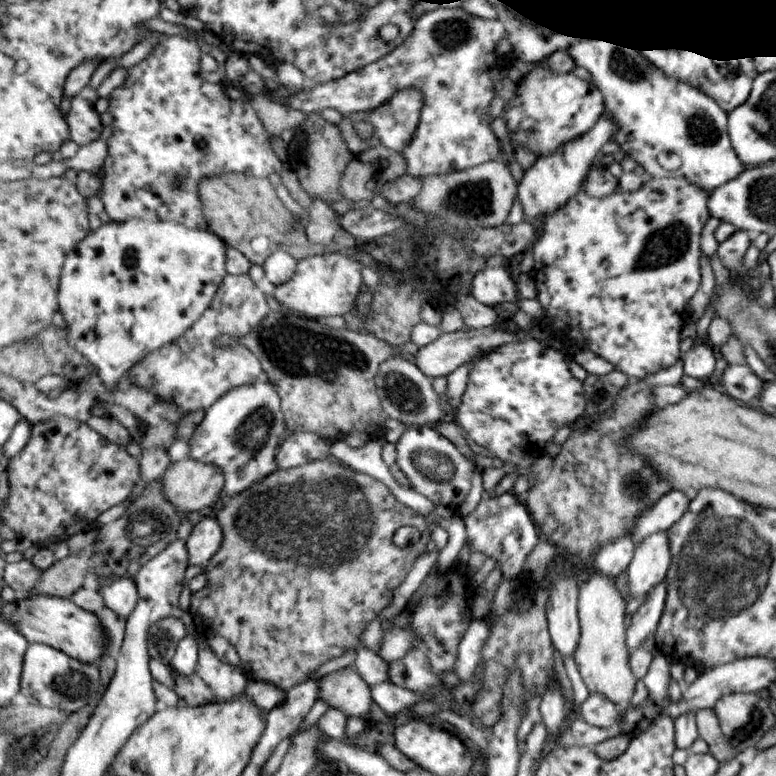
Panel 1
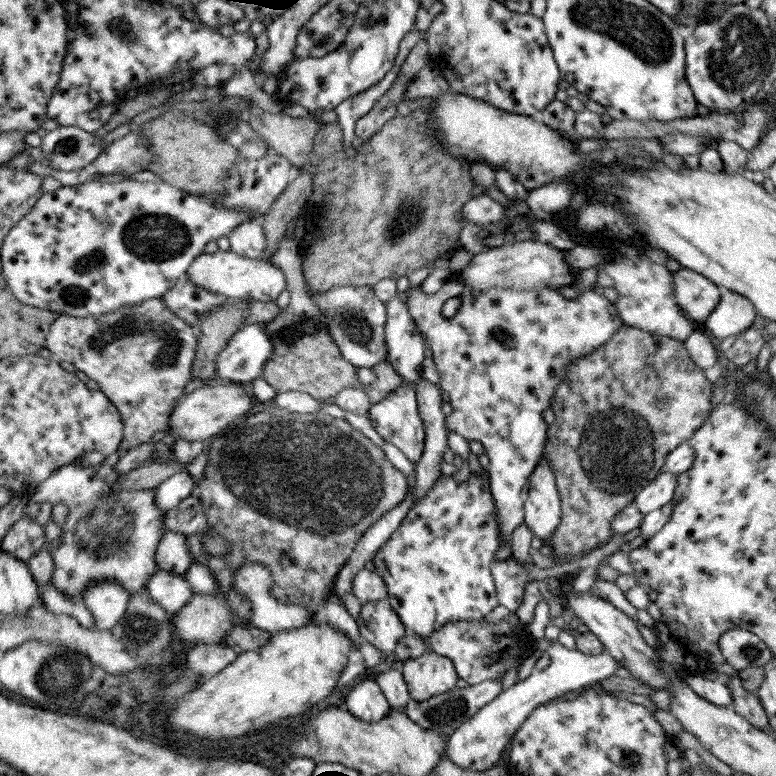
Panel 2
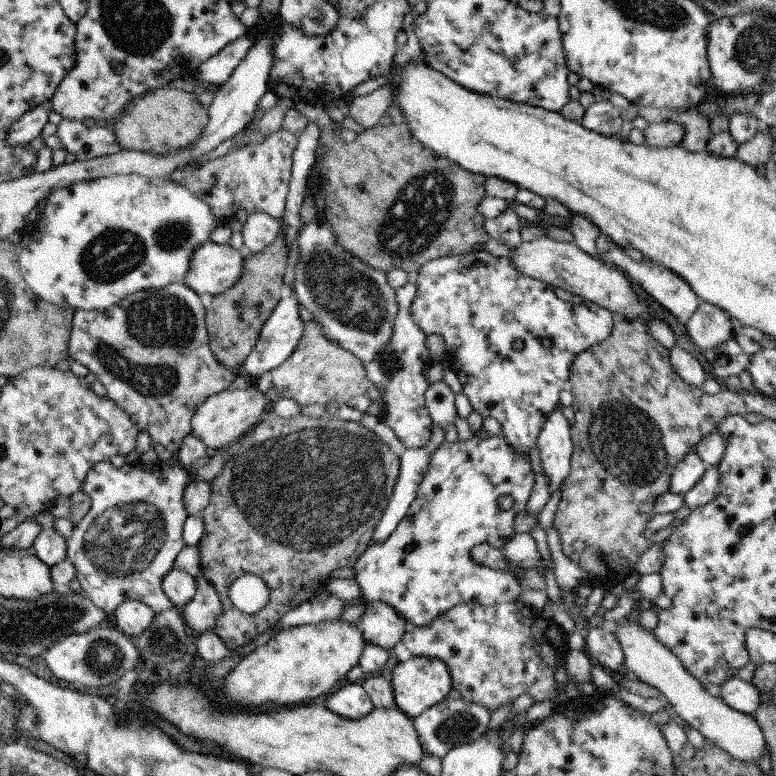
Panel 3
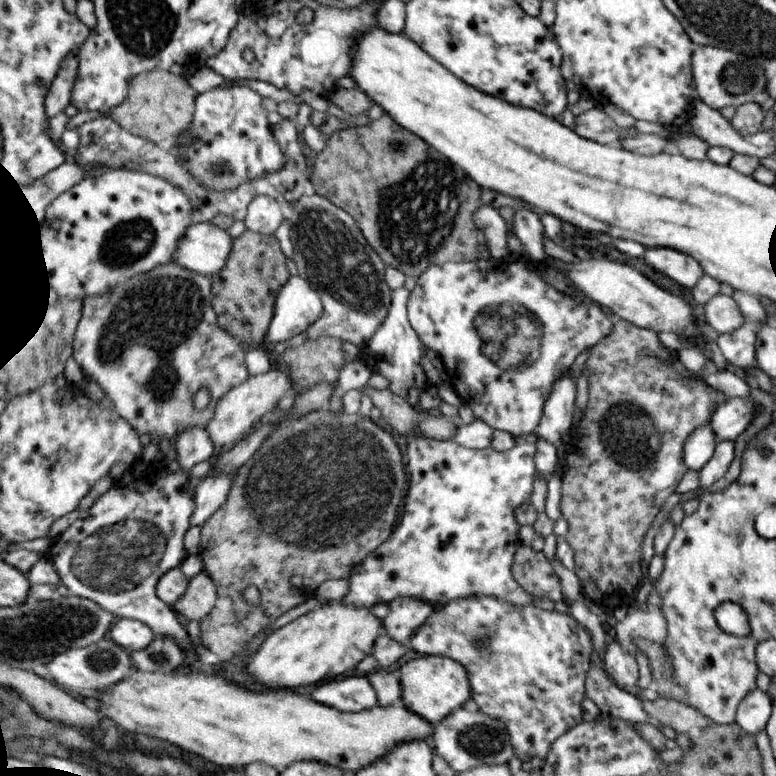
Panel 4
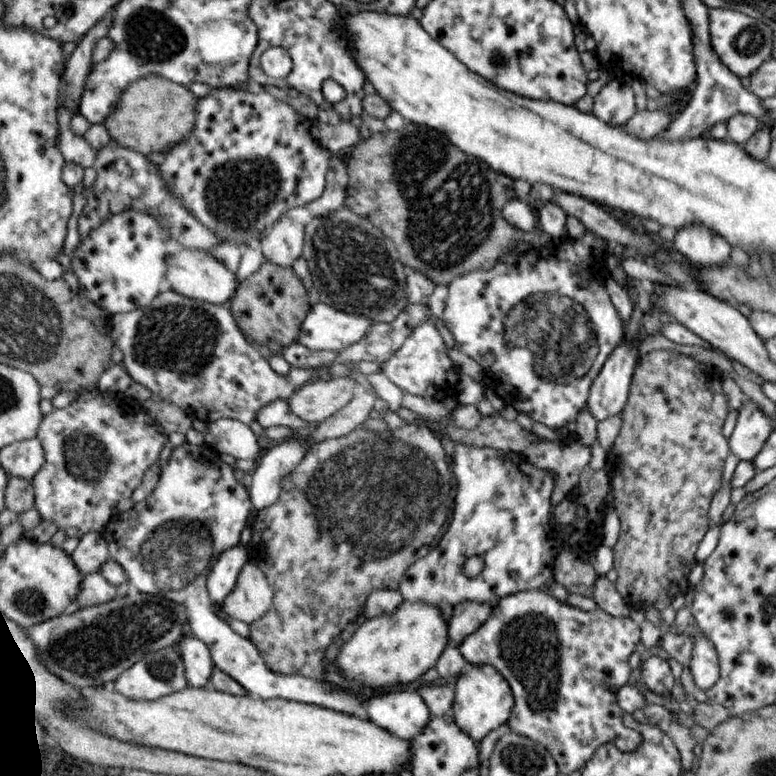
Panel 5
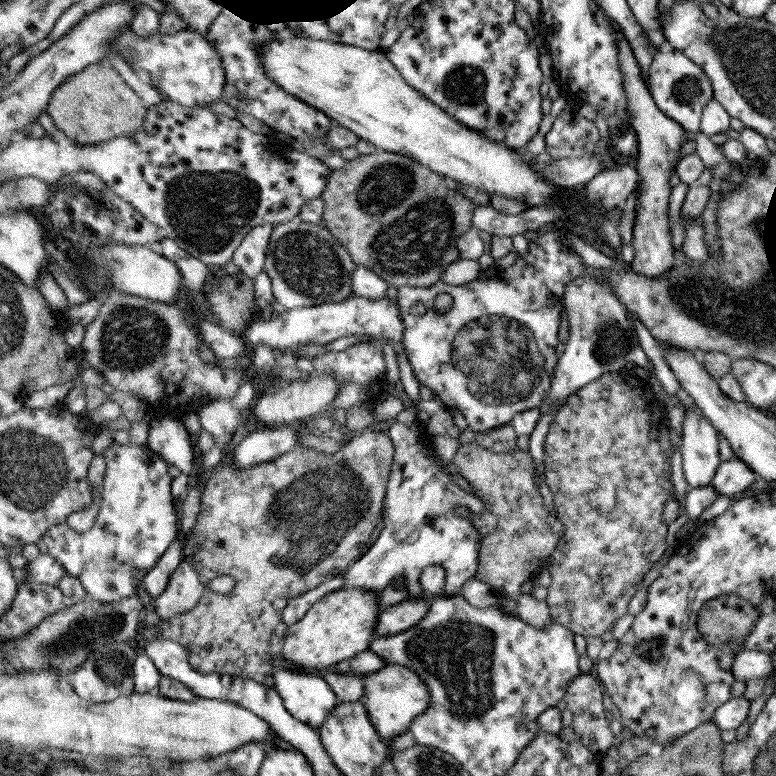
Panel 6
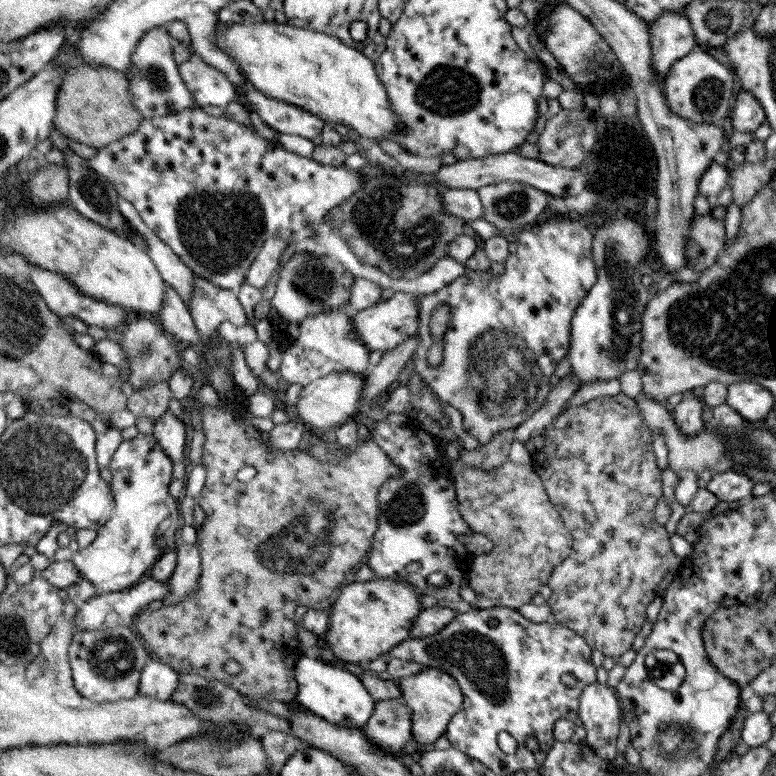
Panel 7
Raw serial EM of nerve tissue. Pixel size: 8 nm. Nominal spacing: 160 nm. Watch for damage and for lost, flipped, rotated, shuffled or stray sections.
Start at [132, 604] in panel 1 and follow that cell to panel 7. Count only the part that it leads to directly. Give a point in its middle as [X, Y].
[159, 681]

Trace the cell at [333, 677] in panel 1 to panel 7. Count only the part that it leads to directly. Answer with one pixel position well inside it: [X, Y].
[435, 619]

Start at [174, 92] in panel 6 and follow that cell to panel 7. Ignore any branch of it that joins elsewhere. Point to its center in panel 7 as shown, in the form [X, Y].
[211, 86]

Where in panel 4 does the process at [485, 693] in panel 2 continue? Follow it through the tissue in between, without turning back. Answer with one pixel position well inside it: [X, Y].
[468, 739]

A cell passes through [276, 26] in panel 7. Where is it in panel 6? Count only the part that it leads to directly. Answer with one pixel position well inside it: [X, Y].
[359, 88]

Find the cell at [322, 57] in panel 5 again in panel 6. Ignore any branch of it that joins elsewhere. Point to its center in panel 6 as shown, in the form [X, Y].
[250, 90]

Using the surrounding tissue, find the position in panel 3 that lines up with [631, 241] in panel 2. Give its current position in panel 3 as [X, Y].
[621, 241]

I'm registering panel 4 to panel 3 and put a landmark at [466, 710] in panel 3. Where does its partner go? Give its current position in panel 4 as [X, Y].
[488, 715]

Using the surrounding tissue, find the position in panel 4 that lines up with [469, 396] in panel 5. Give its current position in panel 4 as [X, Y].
[429, 389]

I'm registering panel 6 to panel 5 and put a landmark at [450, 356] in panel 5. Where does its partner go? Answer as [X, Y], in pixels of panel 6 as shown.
[395, 370]

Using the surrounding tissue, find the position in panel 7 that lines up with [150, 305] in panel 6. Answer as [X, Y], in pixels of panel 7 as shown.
[158, 319]

